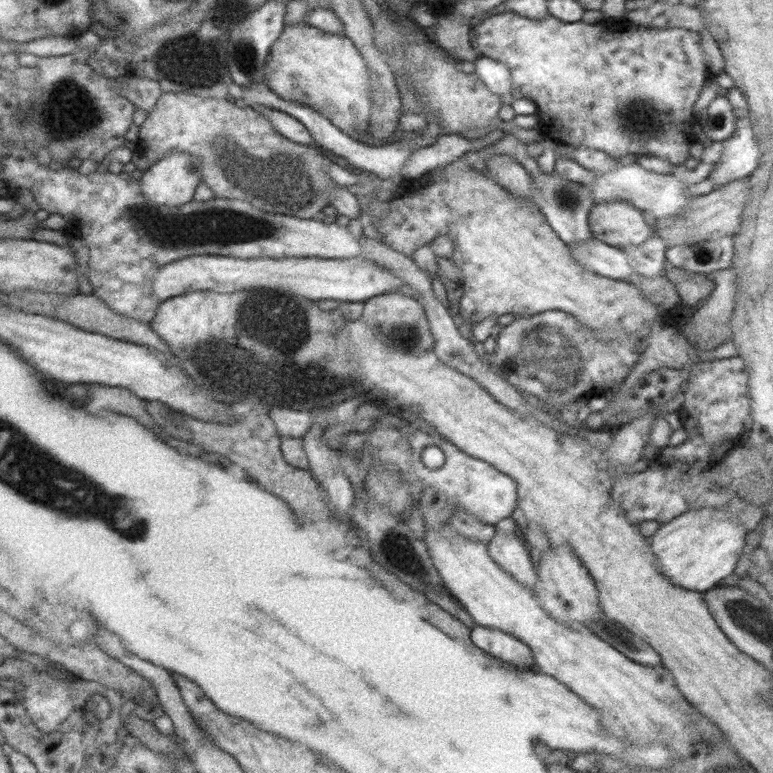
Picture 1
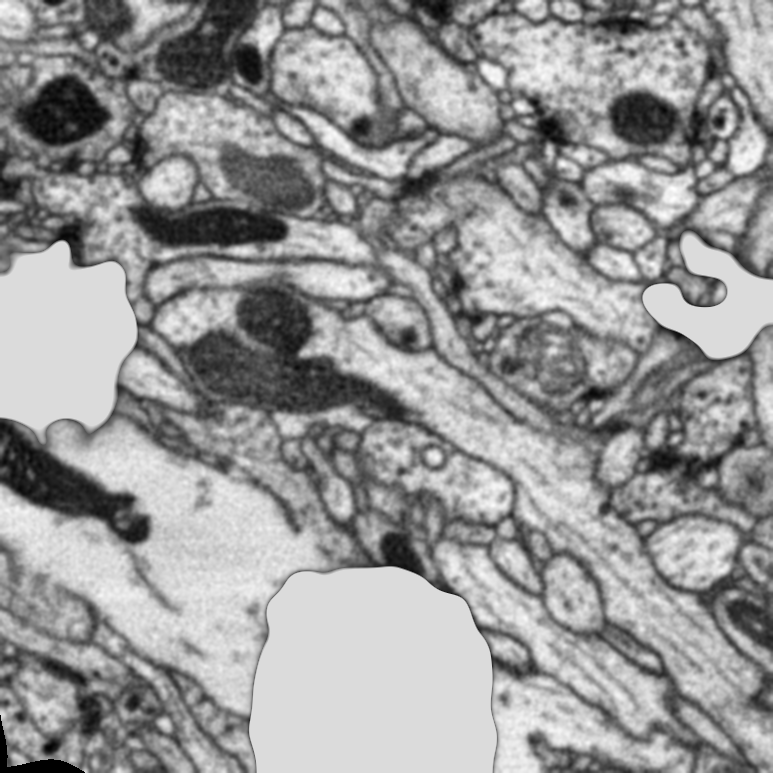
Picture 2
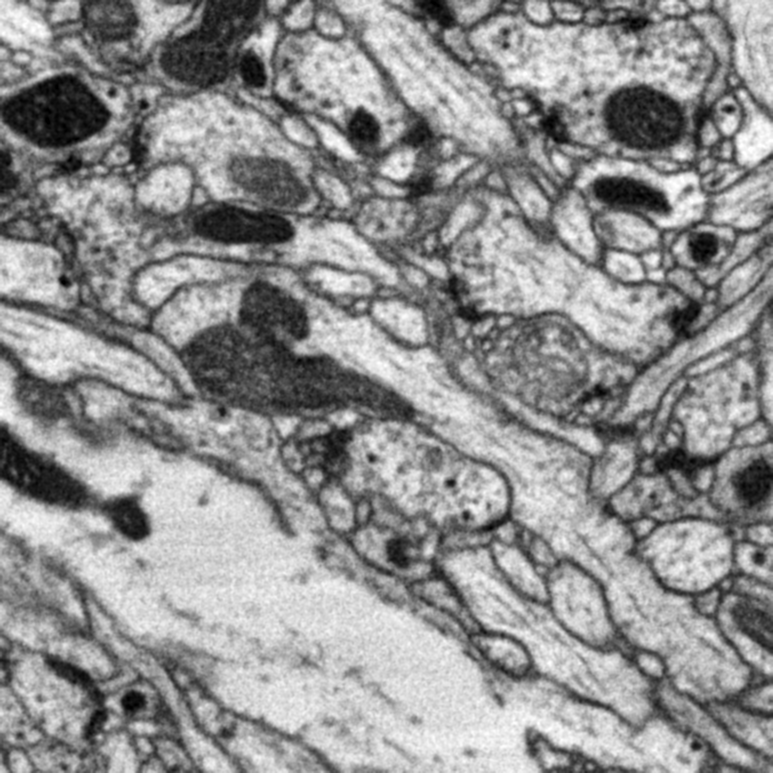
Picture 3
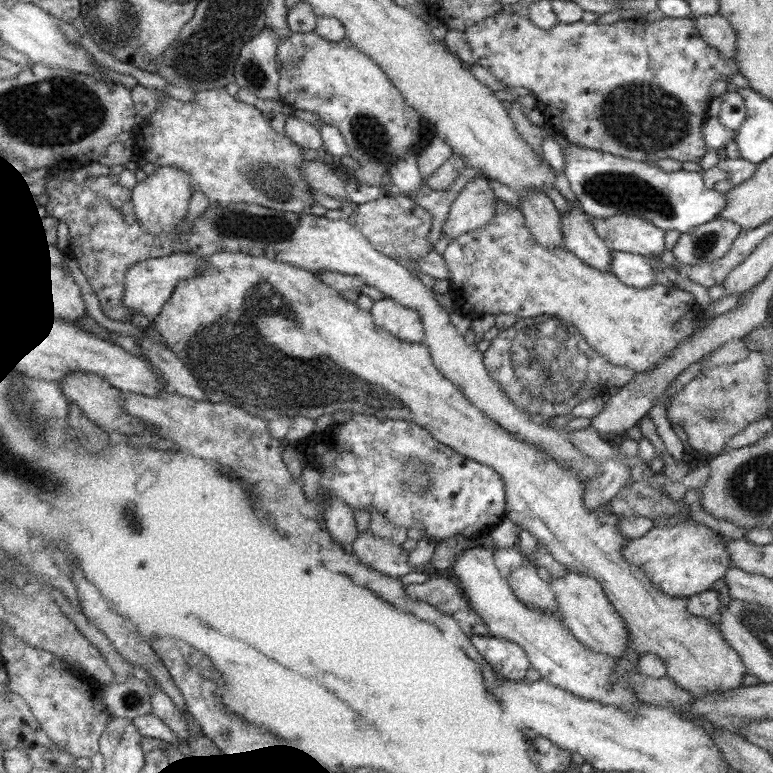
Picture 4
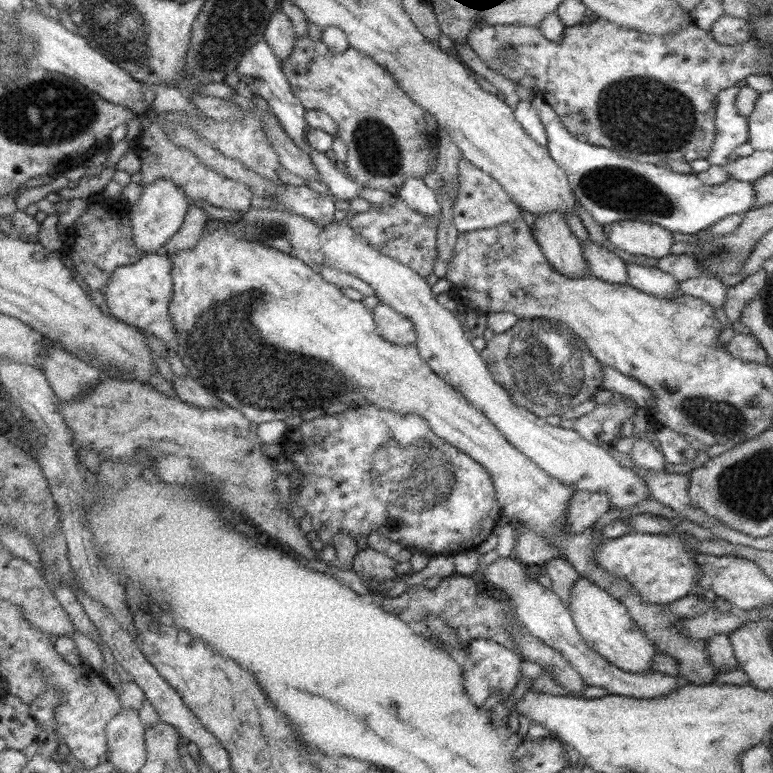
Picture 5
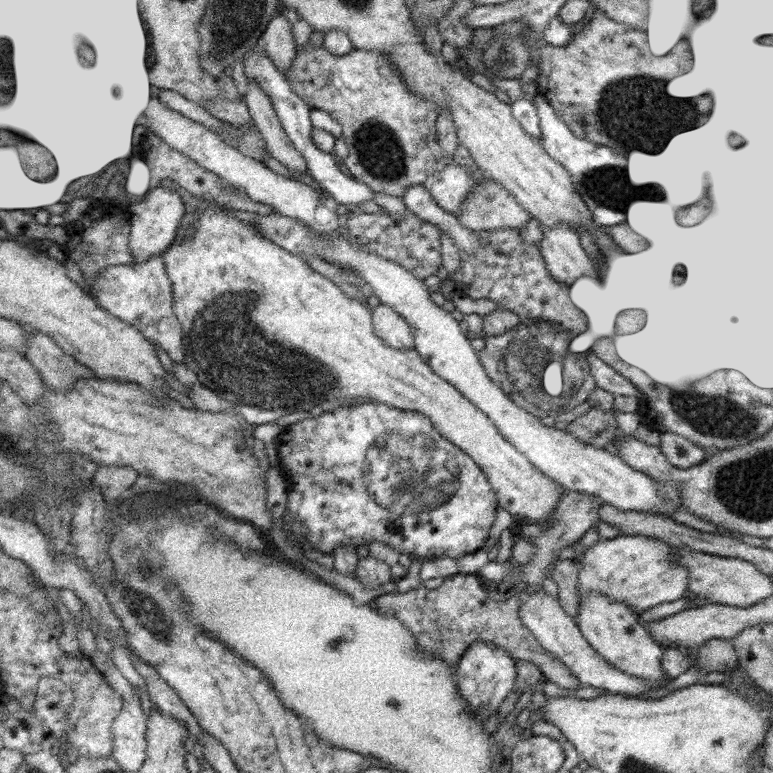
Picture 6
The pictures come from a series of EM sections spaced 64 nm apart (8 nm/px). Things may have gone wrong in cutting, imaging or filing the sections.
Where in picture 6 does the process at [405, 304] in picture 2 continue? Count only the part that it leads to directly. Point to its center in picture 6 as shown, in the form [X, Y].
[389, 326]

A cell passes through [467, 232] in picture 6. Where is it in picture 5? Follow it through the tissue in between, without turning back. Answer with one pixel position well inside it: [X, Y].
[414, 192]

